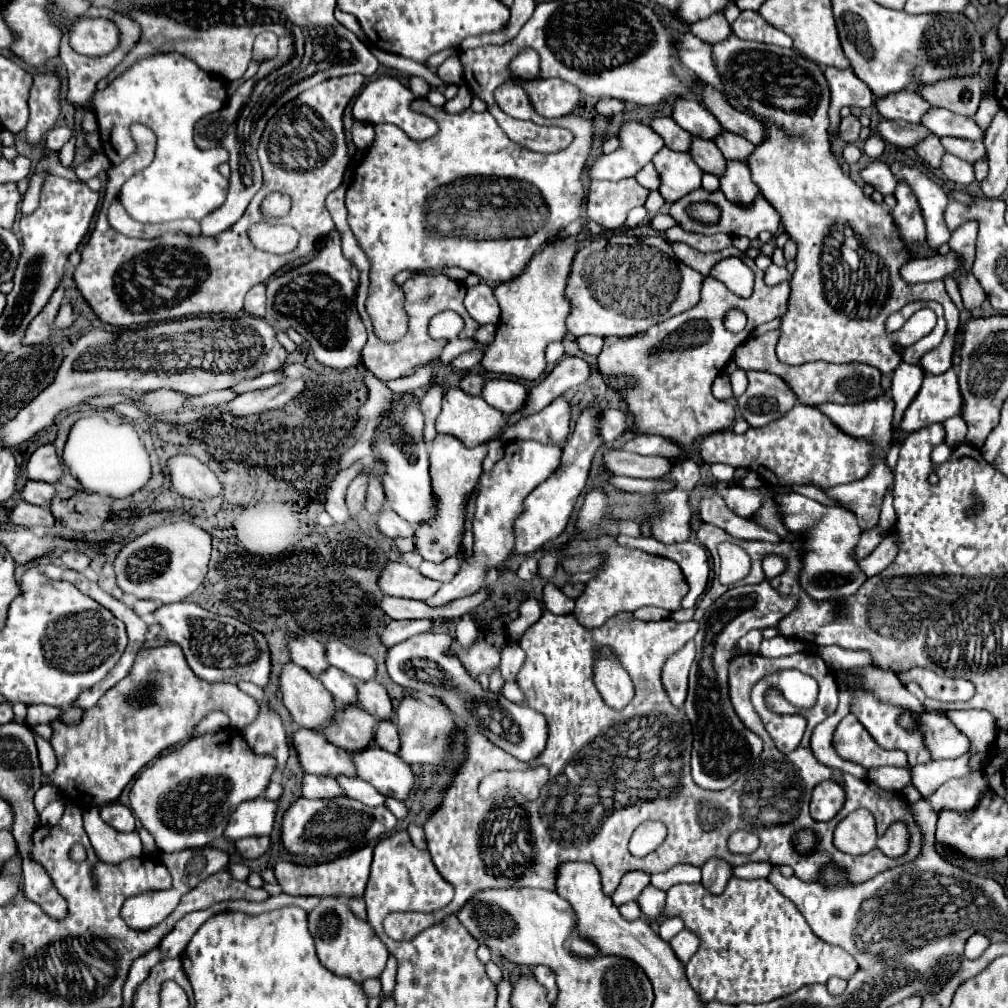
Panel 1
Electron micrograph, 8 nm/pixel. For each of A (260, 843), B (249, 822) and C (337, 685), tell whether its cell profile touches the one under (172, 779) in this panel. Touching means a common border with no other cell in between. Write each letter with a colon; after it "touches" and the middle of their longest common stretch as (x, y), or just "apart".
A: apart
B: touches (236, 808)
C: apart

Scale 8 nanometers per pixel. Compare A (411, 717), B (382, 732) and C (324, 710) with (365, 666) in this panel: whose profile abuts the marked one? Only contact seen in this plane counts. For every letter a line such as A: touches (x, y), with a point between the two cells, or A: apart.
A: apart
B: apart
C: apart

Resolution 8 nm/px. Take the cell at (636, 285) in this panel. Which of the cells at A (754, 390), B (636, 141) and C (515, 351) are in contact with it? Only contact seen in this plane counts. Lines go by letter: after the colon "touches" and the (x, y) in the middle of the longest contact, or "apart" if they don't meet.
A: apart
B: apart
C: touches (564, 289)

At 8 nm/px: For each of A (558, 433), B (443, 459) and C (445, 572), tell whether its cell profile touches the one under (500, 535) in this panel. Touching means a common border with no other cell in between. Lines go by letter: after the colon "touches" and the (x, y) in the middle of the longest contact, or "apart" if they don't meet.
A: touches (536, 439)
B: touches (478, 480)
C: touches (458, 570)

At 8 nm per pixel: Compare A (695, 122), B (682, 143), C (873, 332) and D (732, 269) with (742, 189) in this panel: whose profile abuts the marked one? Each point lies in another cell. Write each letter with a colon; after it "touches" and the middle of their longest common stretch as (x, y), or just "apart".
A: apart
B: apart
C: touches (751, 177)
D: apart

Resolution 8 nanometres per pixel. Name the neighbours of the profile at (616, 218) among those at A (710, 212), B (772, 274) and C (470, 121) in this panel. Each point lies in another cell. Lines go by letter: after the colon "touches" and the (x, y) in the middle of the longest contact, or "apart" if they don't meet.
A: apart
B: apart
C: touches (583, 203)

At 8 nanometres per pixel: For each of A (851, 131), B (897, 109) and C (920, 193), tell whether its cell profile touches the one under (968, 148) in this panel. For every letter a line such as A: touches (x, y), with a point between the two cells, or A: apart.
A: apart
B: apart
C: apart

